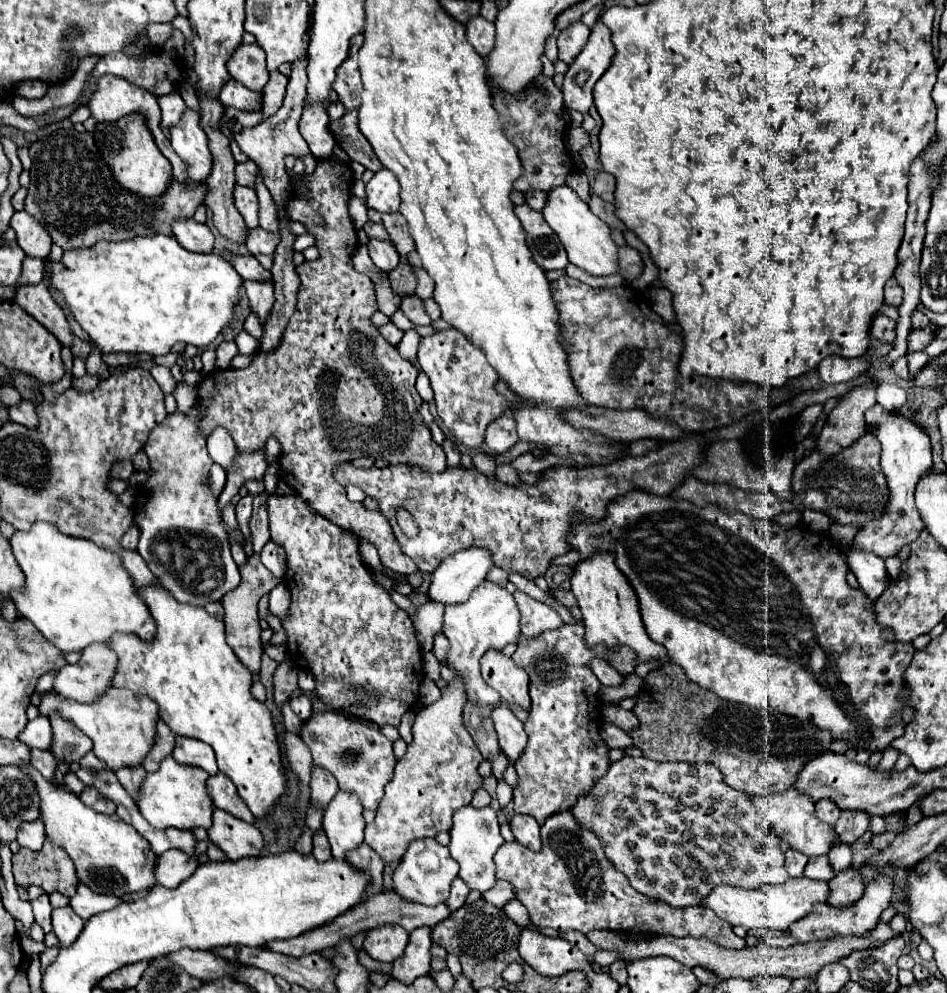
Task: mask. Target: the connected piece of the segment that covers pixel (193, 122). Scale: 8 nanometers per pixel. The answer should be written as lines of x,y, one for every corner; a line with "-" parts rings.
186,110
182,122
170,128
170,136
172,148
186,164
188,180
202,184
212,172
212,154
208,150
208,138
200,128
200,114

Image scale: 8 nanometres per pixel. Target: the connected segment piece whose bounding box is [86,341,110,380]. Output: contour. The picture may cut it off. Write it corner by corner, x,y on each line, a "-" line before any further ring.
90,341
93,351
89,354
86,360
86,369
88,374
98,374
102,380
110,376
108,366
102,360
102,352
96,345

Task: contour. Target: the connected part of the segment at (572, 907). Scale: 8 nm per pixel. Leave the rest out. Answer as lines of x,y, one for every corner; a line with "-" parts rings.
572,812
554,814
544,822
542,850
530,852
526,846
522,846
516,840
504,842
494,856
494,864
496,864
496,878
512,884
516,898
528,908
530,920
536,926
550,926
558,932
580,930
582,934
586,934
590,930
616,930
616,932
634,930
634,932
644,932
644,934
660,934
660,936
676,936
676,938
680,938
680,936
708,938
724,948
744,948
746,946
746,940
738,938
732,932
732,926
728,922
724,922
720,916
716,916
714,910
708,910
704,906
678,910
664,902
650,900
648,896
632,890
628,878
622,872
618,872
604,856
604,850
602,850
602,844
598,842
598,838
592,832
582,830
578,826
578,822
574,820

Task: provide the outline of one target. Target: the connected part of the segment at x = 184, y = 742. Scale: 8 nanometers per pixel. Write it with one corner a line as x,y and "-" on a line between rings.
176,736
176,748
174,748
172,756
176,758
176,762
204,768
210,776
214,776
218,772
214,750
208,744
200,742
200,740

